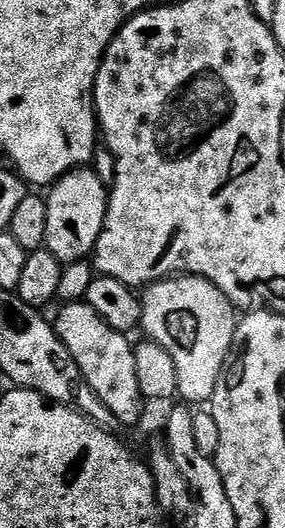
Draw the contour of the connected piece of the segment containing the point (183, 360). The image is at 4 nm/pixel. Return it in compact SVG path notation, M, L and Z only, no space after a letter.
M177 275L150 284L142 292L141 331L152 343L159 343L177 368L178 398L187 405L210 404L217 389L217 377L233 345L237 308L208 279L196 275Z

